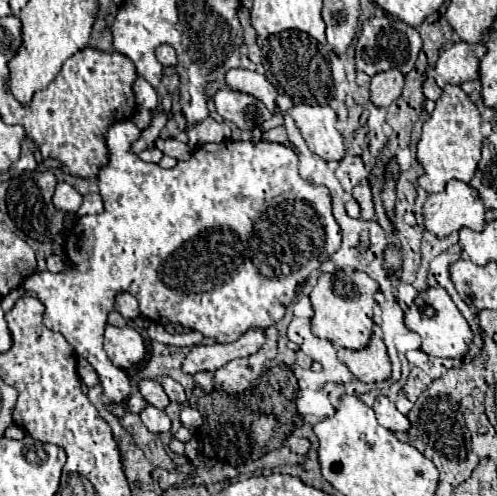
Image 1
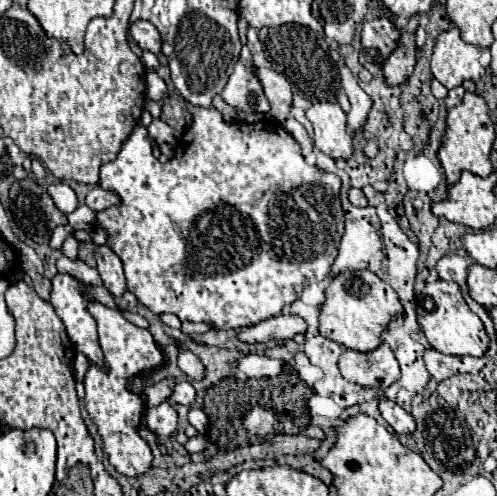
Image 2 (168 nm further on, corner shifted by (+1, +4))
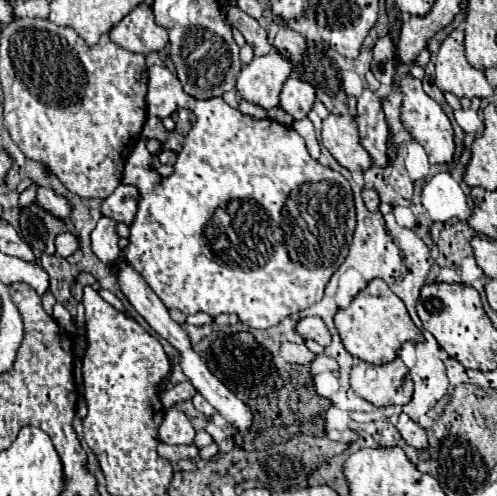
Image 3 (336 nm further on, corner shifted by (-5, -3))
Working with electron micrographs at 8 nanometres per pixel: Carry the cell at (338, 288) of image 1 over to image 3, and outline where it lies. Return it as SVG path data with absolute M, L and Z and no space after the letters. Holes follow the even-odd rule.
M373 279L361 289L349 307L339 309L335 315L335 327L343 341L343 347L357 359L367 363L389 363L397 357L401 343L405 341L423 341L423 333L411 321L405 303L389 289L383 279Z

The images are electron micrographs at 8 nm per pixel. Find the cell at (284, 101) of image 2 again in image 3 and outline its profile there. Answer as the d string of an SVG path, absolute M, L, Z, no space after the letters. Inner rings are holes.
M289 77L281 89L281 97L279 97L279 107L289 113L293 119L303 119L311 107L315 103L315 89L297 79L297 77Z

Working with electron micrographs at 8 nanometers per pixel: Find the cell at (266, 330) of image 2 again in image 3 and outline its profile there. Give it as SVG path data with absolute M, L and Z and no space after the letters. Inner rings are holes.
M305 317L301 319L297 325L295 325L295 331L303 337L303 339L313 339L317 341L319 345L327 345L331 343L331 335L325 327L325 323L319 319L319 317Z

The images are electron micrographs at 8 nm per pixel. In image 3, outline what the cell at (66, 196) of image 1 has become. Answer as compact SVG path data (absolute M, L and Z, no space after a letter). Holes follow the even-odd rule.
M39 187L37 189L37 203L45 211L53 213L59 219L67 219L71 215L71 209L73 209L71 201L67 197L63 197L63 195L55 193L51 187Z

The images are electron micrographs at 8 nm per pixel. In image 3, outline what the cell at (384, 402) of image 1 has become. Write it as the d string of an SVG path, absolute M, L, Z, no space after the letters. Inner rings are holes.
M405 413L399 415L397 419L397 431L401 433L401 437L405 439L407 445L417 447L417 449L427 449L427 437L425 437L425 429L419 427L413 419L409 419Z

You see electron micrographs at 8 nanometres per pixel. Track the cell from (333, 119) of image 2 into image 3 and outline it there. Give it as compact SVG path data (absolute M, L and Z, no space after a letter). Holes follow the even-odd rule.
M331 113L323 119L321 143L335 157L335 161L349 171L365 171L373 163L369 153L359 145L357 123L351 115Z

